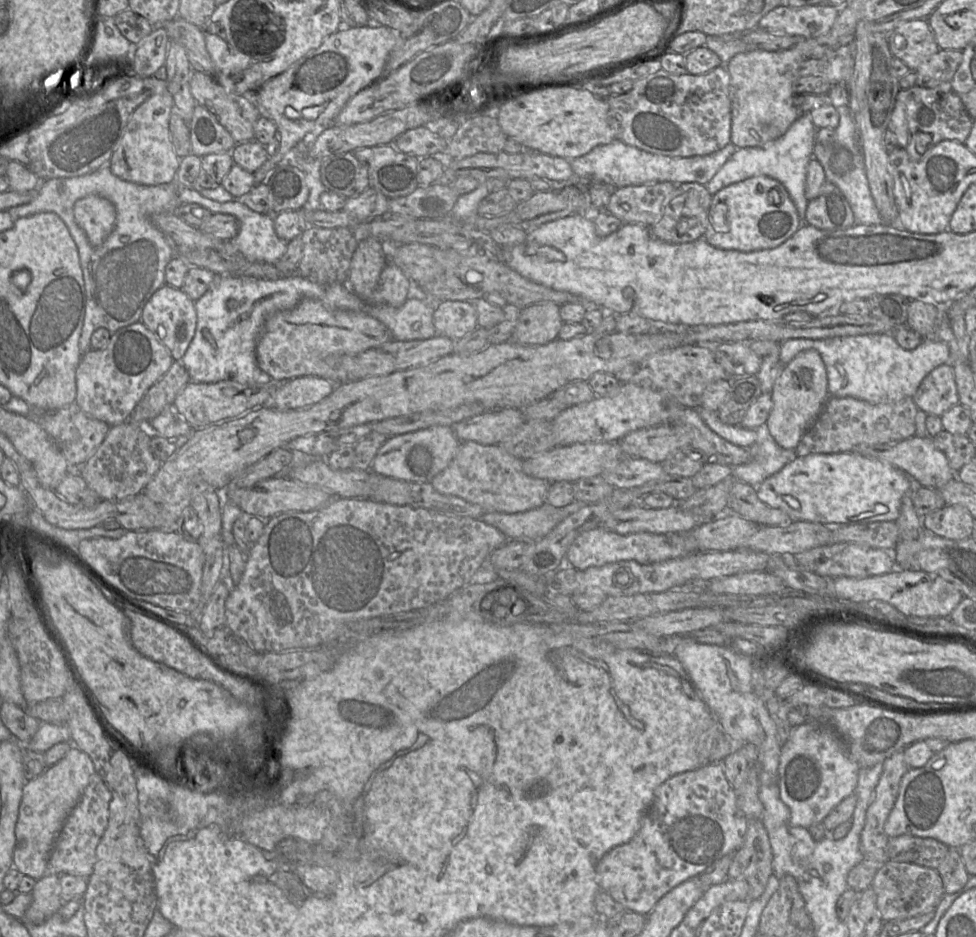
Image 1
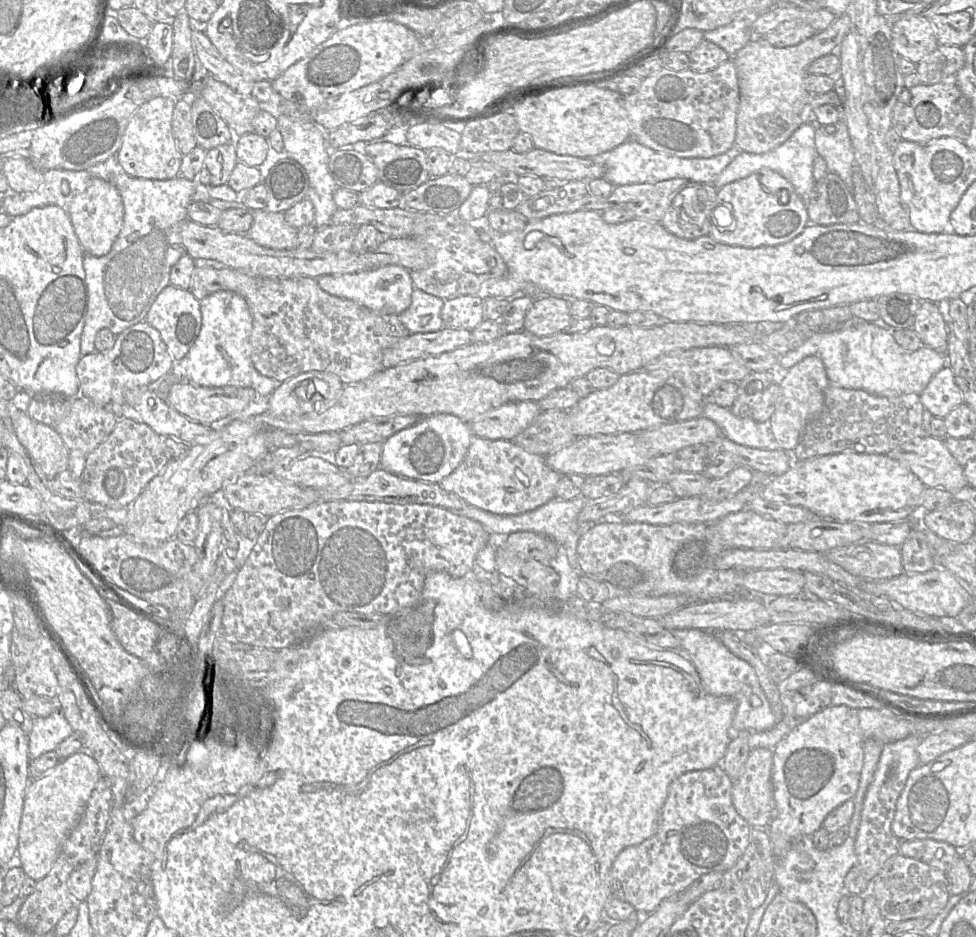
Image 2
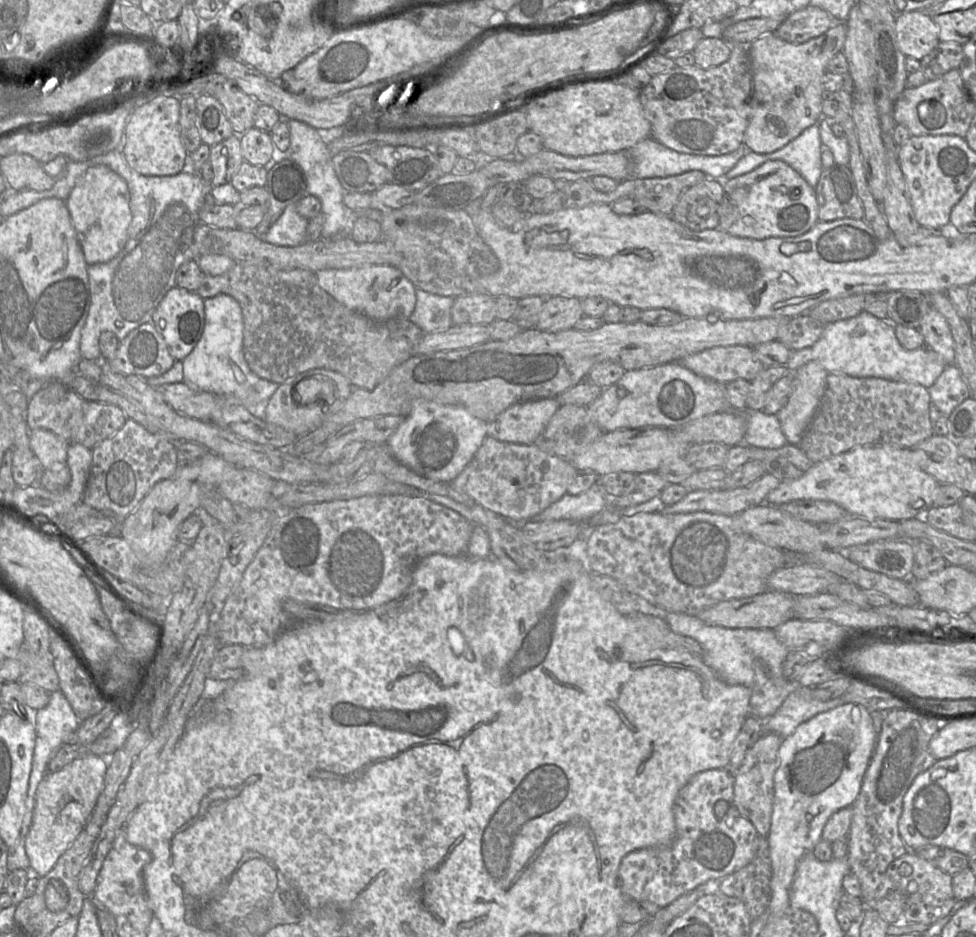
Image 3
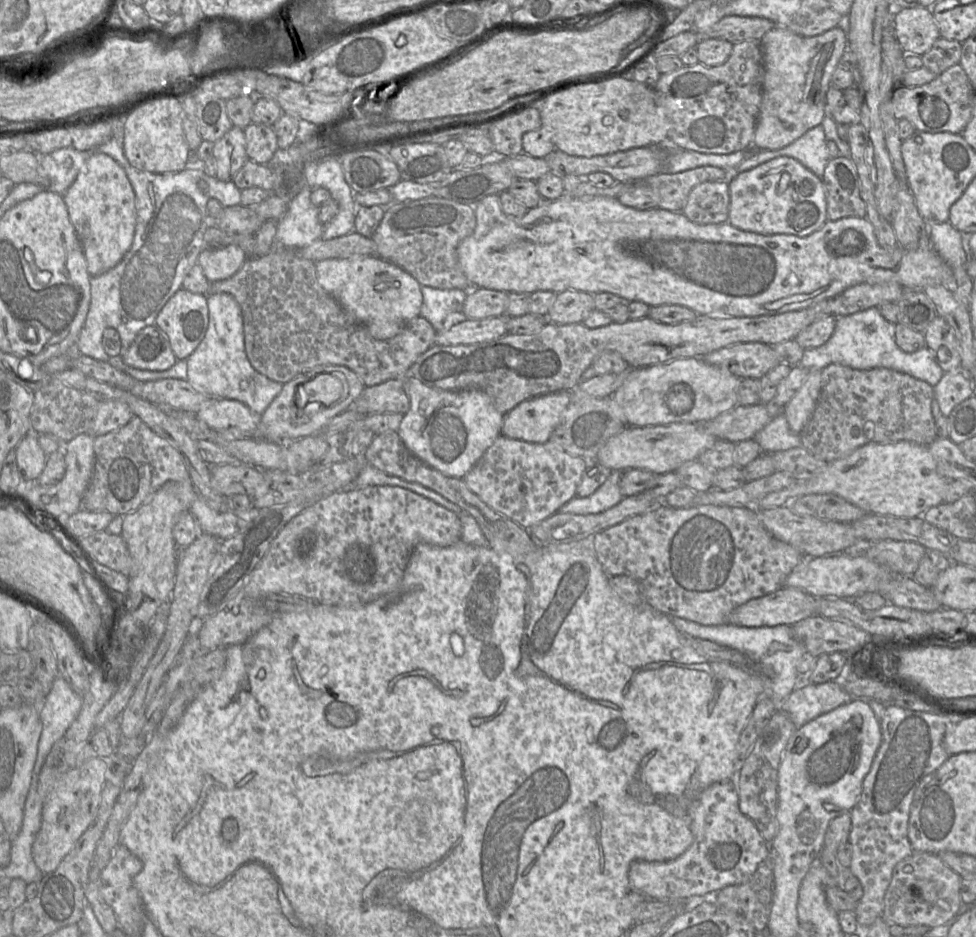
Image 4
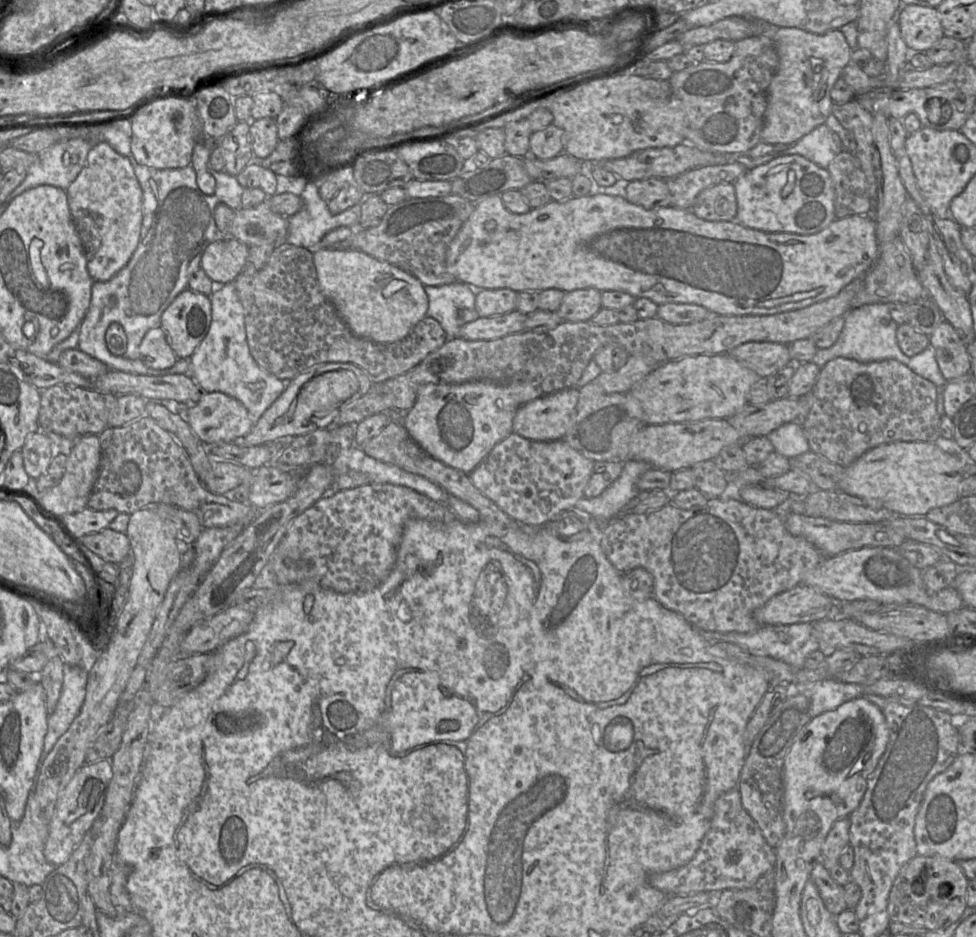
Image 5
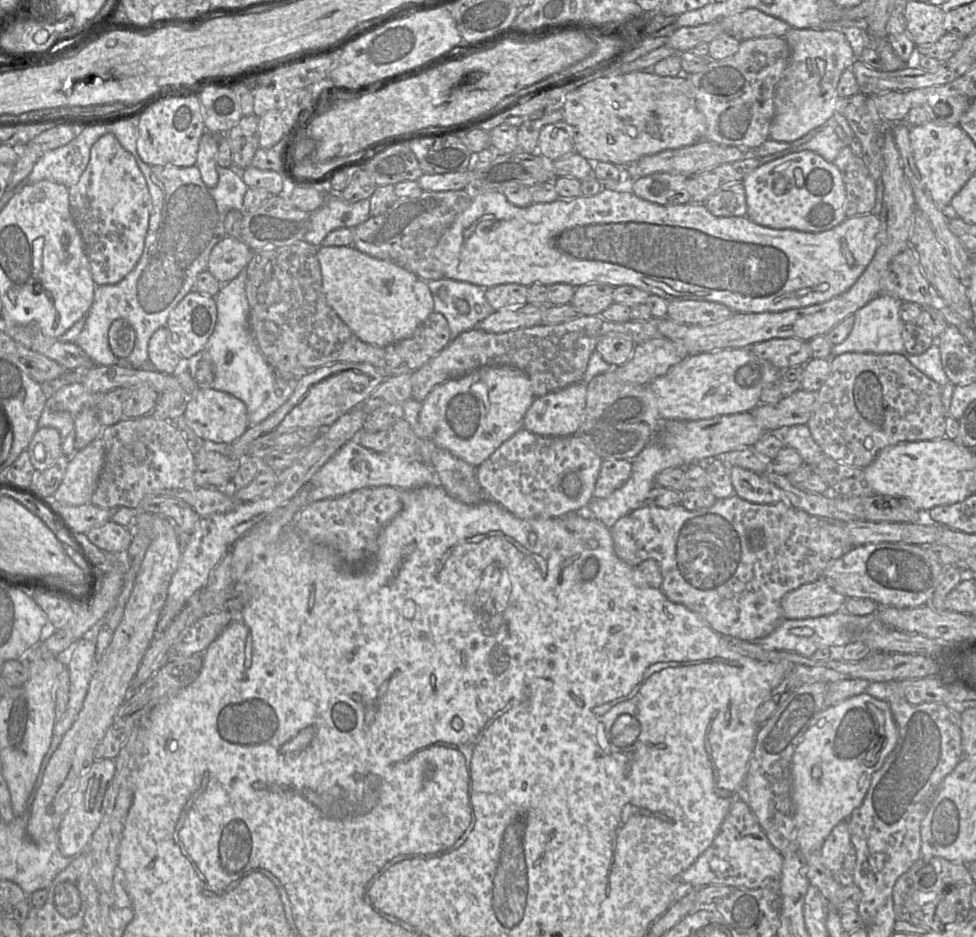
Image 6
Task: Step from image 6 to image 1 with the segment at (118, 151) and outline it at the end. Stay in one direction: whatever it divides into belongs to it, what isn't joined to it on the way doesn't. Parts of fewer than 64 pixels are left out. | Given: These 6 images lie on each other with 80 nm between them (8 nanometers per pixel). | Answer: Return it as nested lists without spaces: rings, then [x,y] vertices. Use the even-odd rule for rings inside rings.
[[[89,195],[76,201],[74,216],[93,246],[100,246],[114,229],[116,208],[108,199]]]

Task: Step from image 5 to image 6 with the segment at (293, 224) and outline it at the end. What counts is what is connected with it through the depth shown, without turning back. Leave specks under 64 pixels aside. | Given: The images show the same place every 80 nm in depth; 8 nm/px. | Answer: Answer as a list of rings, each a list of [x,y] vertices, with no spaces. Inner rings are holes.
[[[326,193],[324,204],[310,213],[310,228],[303,240],[319,247],[331,231],[342,227],[355,228],[366,221],[370,217],[369,209],[369,199],[350,203],[342,200],[339,194]]]

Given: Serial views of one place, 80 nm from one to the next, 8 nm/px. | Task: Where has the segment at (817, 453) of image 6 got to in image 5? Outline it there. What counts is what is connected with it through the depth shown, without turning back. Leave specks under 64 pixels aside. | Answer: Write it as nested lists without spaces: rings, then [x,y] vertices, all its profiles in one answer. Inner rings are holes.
[[[799,421],[787,422],[766,435],[775,452],[792,458],[810,451],[803,425]]]

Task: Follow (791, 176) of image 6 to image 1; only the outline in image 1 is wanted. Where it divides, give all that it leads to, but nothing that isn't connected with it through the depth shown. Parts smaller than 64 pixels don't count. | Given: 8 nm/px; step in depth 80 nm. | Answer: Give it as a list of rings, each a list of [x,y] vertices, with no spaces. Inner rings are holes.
[[[768,176],[731,184],[713,195],[704,239],[723,250],[753,252],[773,249],[788,240],[804,223],[785,187]]]

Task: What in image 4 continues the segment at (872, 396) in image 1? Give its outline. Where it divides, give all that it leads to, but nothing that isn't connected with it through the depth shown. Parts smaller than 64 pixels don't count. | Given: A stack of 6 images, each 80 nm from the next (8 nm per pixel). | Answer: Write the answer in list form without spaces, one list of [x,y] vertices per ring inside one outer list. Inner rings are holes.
[[[871,307],[851,315],[837,318],[836,326],[829,340],[817,348],[804,350],[798,365],[803,368],[823,369],[836,363],[857,370],[872,368],[888,368],[909,374],[923,380],[934,387],[942,378],[944,371],[936,363],[932,351],[924,346],[912,353],[901,350],[895,341],[895,324],[887,321],[880,313],[878,307]]]

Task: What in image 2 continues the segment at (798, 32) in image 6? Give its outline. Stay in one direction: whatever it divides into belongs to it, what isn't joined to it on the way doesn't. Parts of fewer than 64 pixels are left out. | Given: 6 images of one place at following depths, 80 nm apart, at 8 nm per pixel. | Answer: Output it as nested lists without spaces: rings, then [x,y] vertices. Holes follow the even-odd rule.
[[[844,14],[825,30],[796,46],[777,48],[763,37],[754,37],[733,57],[740,90],[736,120],[735,145],[741,152],[763,154],[787,141],[803,124],[813,119],[811,94],[804,88],[806,68],[814,60],[836,53],[844,37],[852,30],[848,14]]]

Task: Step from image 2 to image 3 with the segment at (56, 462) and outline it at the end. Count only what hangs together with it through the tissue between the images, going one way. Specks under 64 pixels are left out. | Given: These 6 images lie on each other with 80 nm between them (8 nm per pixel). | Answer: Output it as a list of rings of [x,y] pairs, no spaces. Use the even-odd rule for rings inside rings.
[[[32,429],[29,444],[43,469],[66,464],[69,441],[55,433],[46,429]]]

